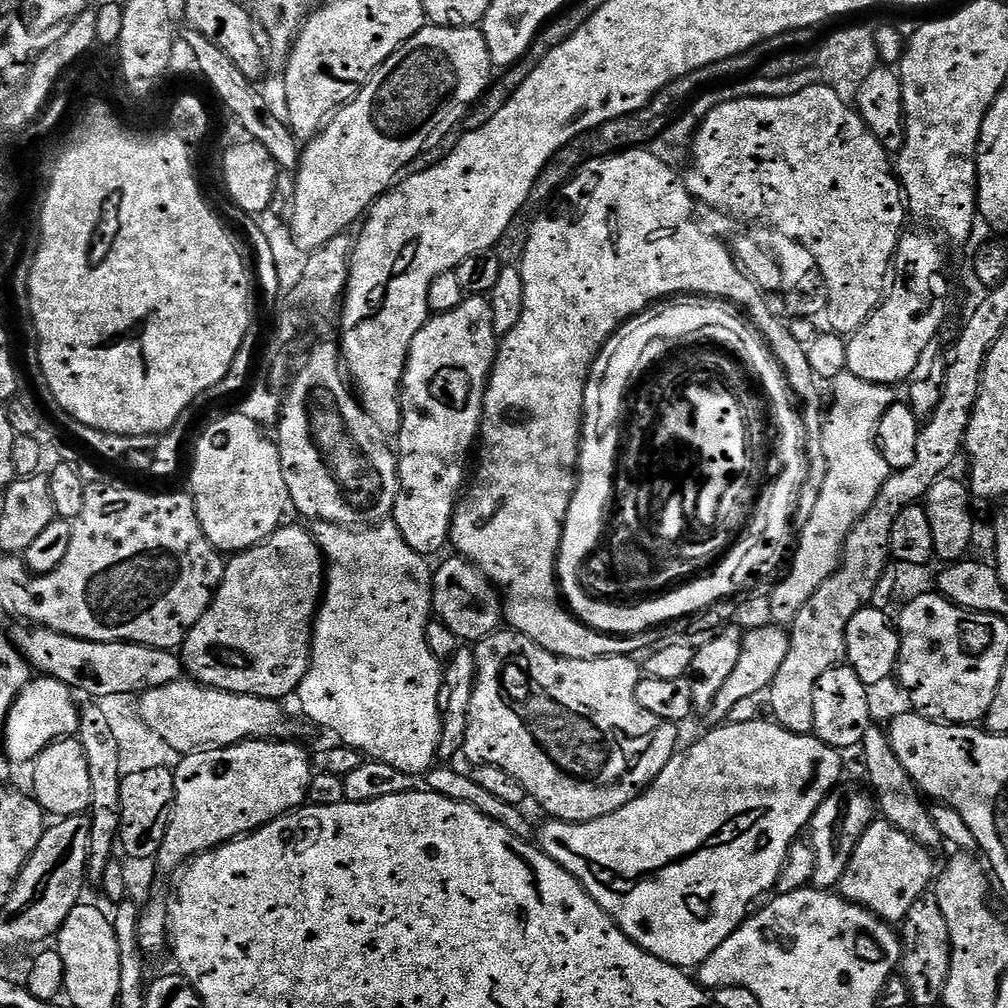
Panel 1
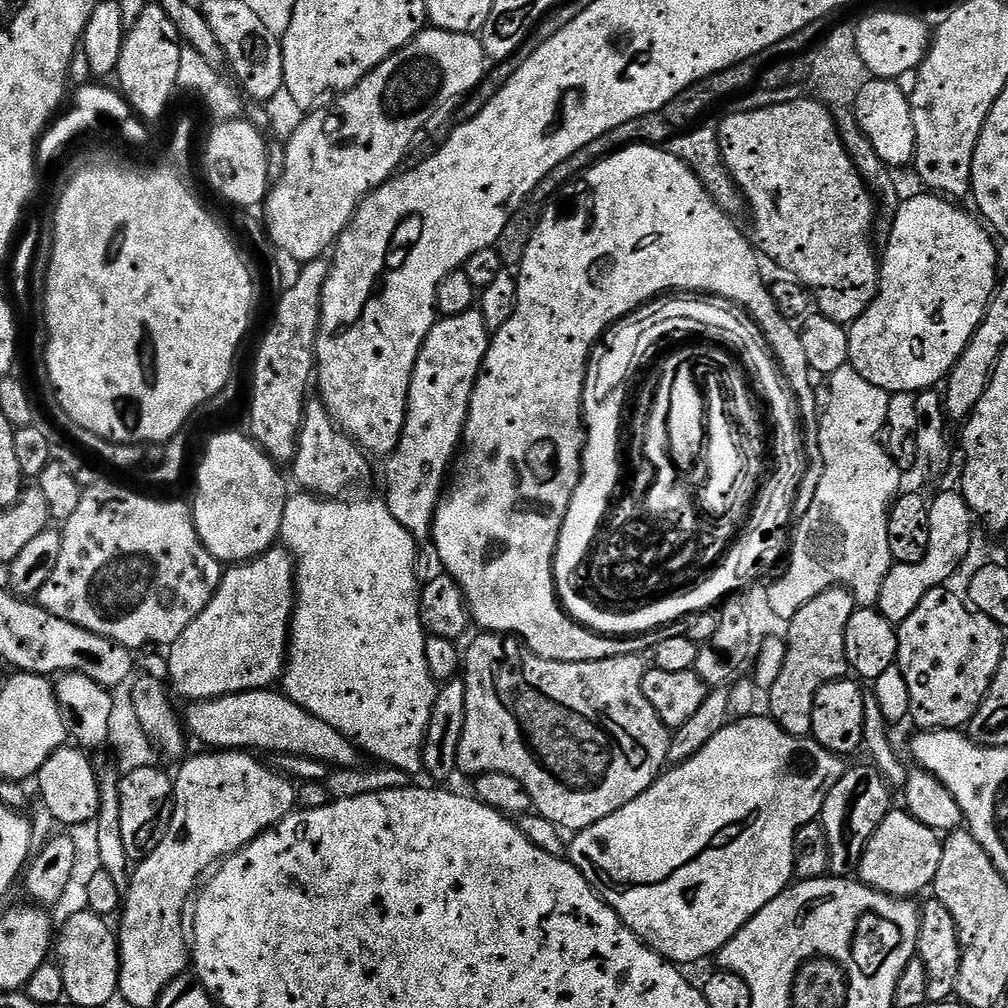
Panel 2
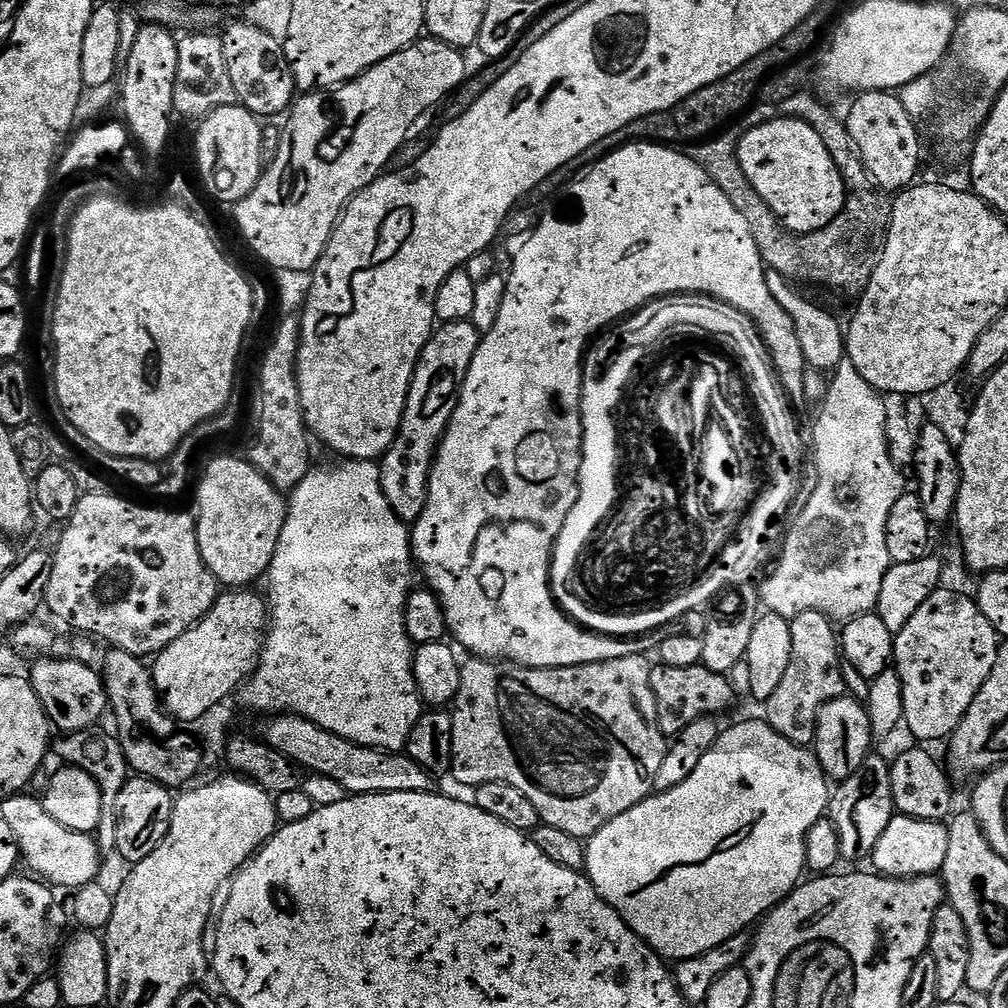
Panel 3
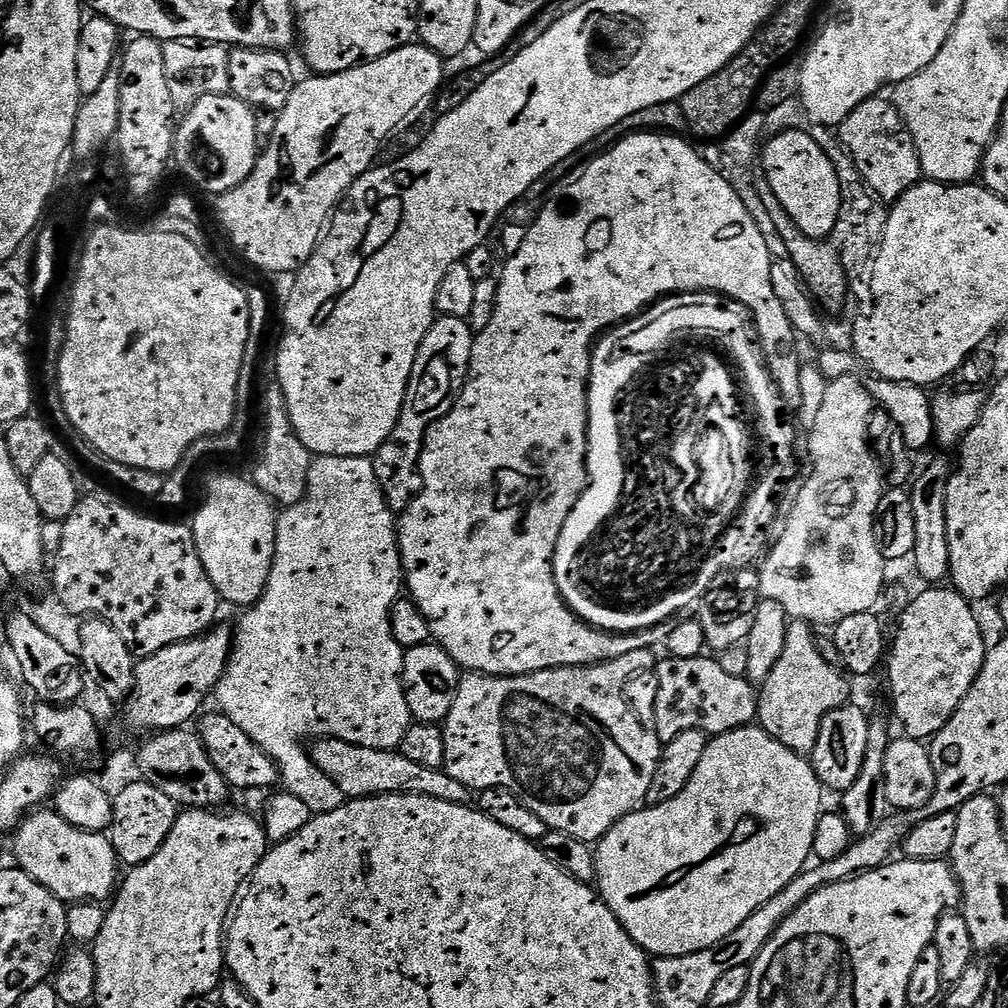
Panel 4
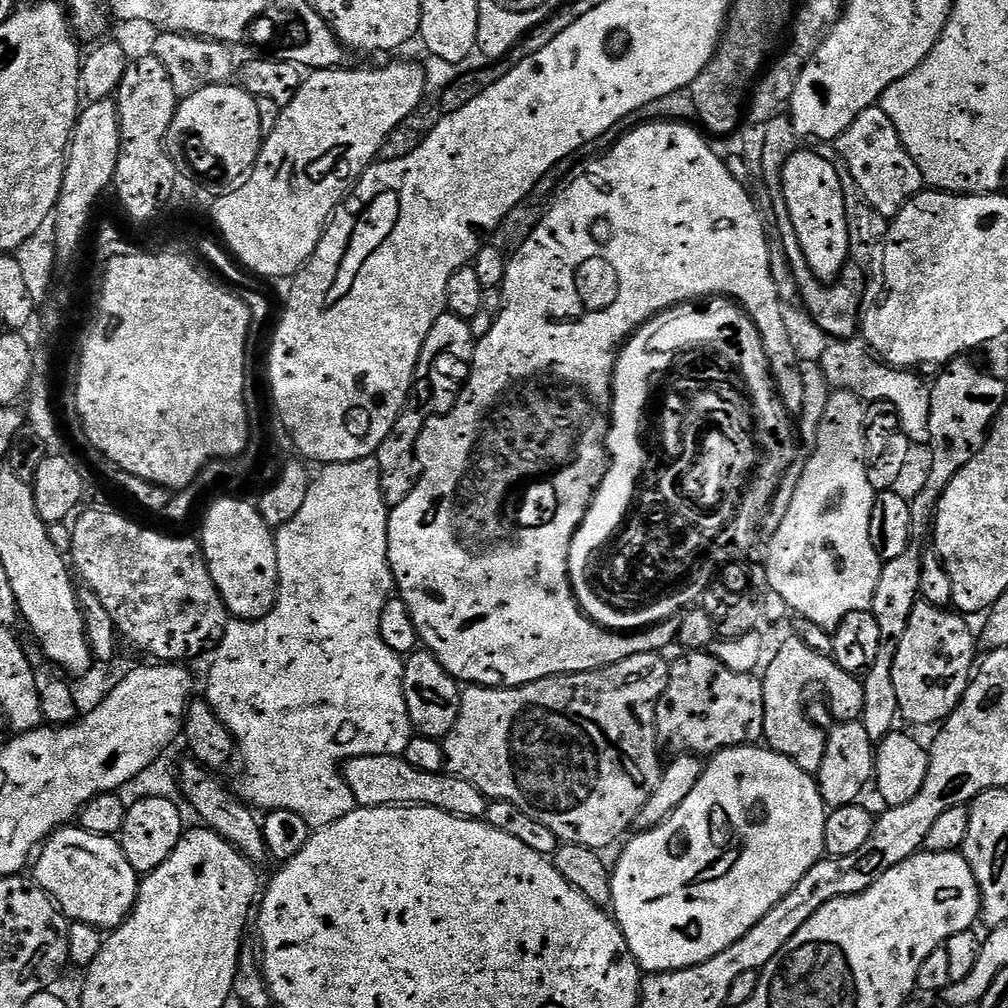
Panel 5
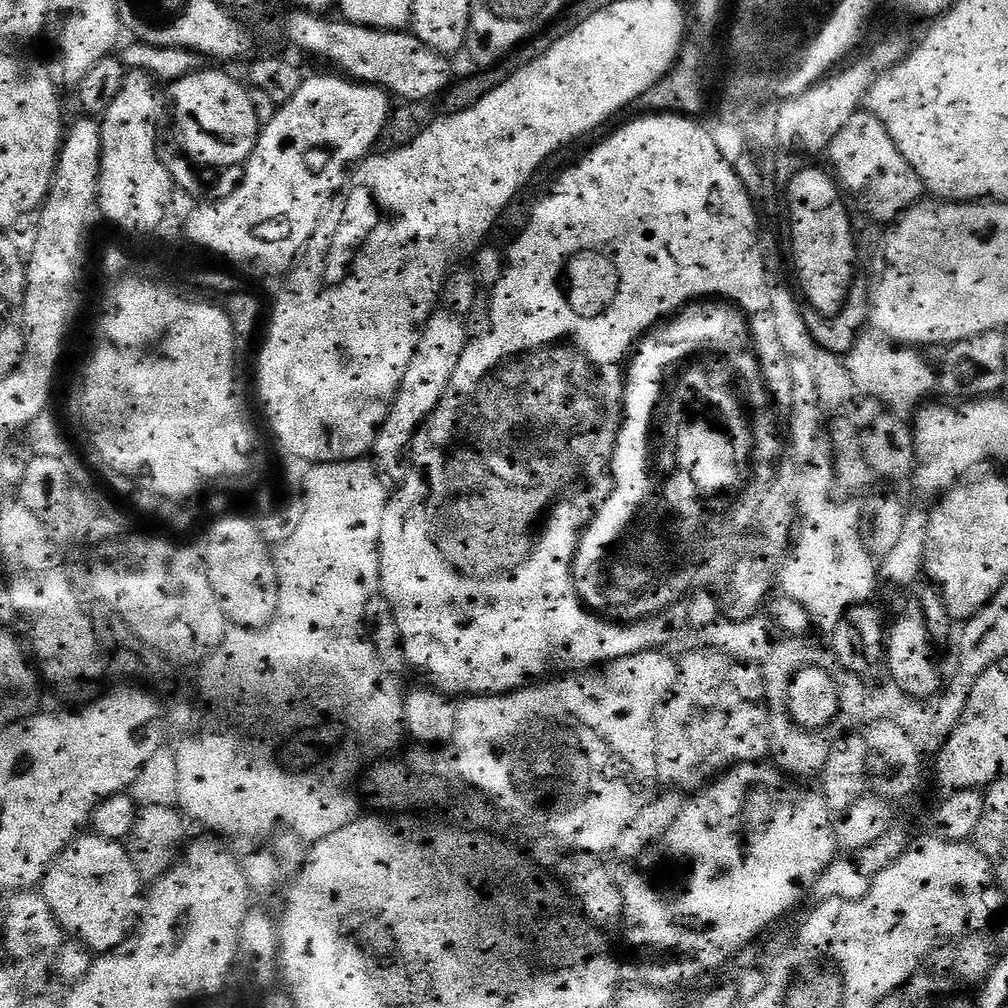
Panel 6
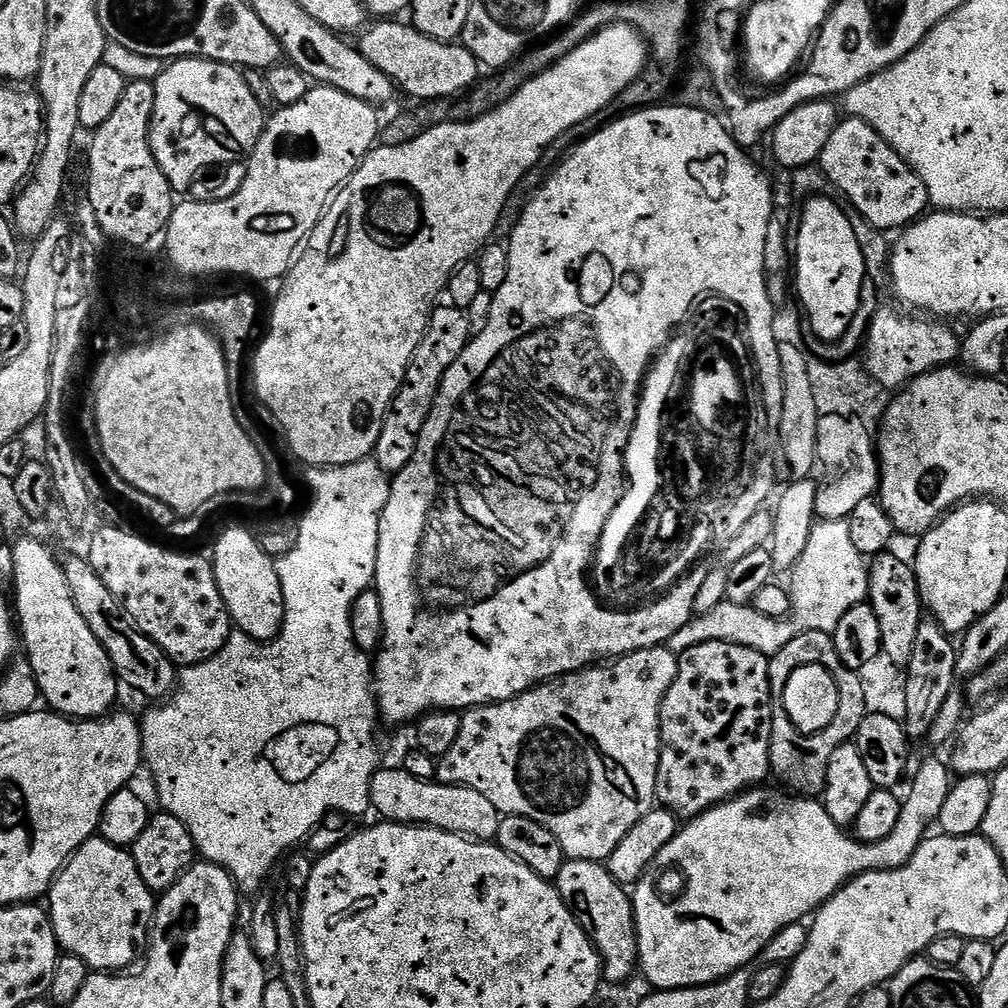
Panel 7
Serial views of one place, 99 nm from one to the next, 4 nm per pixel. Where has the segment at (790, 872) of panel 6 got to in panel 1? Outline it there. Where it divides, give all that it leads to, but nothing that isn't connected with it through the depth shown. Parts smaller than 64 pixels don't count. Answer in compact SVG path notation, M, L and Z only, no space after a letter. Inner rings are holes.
M757 718L737 724L725 722L708 731L712 732L706 733L701 740L694 741L689 748L681 747L676 755L670 758L670 762L666 762L656 779L635 800L622 806L622 810L614 810L614 814L606 814L606 818L581 824L548 818L543 821L545 824L541 828L539 825L538 828L540 851L545 852L554 862L558 862L558 866L566 869L588 891L590 898L594 898L594 902L602 906L602 910L616 927L621 928L642 950L654 954L654 958L685 970L699 969L700 964L706 962L706 958L710 958L710 954L714 954L714 950L718 950L718 946L722 946L726 938L730 938L732 931L748 919L753 907L751 904L763 892L771 893L775 889L782 862L786 862L786 850L790 850L802 830L807 829L812 815L818 810L825 796L829 796L832 789L841 783L840 775L844 772L844 760L840 757L843 755L837 749L823 744L815 734L794 734L768 718Z

